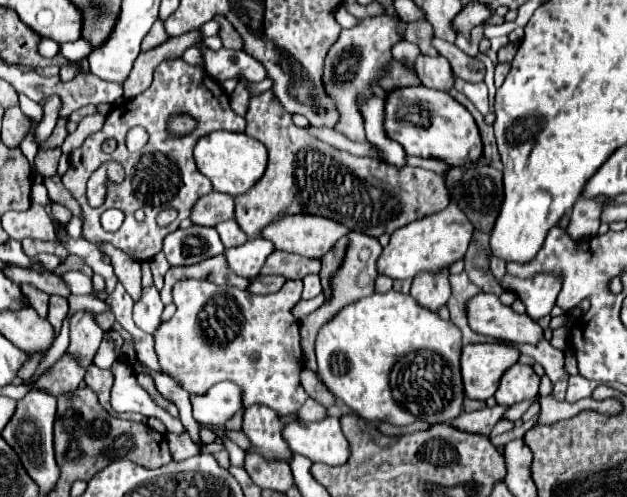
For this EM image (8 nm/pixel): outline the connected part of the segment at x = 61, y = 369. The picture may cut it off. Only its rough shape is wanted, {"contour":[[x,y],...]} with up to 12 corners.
{"contour":[[70,355],[34,385],[58,397],[72,393],[84,369]]}

